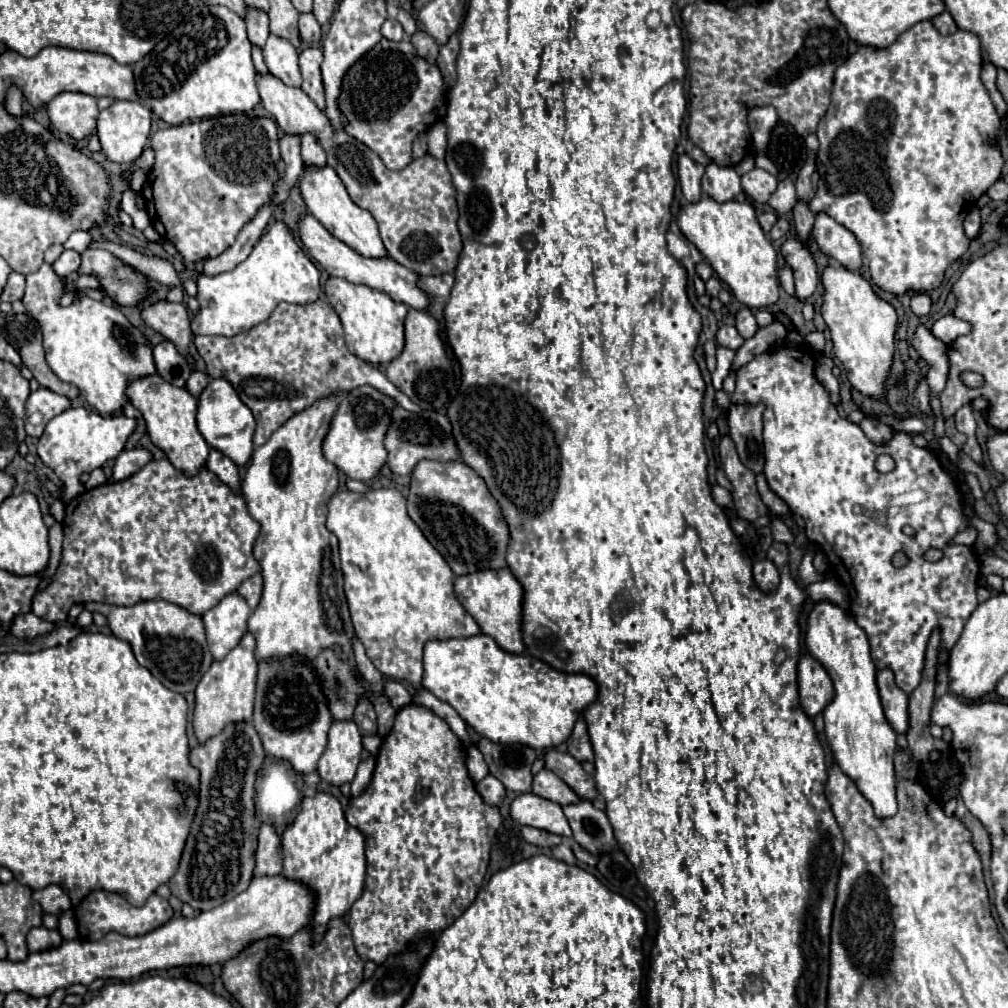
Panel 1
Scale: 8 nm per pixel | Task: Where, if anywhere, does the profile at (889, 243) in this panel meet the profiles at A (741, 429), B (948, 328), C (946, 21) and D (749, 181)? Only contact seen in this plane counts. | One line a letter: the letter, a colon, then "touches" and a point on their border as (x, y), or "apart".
A: apart
B: apart
C: touches (939, 31)
D: apart

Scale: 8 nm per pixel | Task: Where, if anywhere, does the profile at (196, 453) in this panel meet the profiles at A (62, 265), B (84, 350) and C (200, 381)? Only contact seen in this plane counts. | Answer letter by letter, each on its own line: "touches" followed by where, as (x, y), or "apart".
A: apart
B: touches (134, 378)
C: touches (189, 392)

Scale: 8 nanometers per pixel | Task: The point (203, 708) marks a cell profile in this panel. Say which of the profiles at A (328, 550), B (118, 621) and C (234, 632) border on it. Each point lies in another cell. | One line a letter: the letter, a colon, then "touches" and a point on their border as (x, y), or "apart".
A: touches (255, 644)
B: touches (202, 675)
C: touches (231, 648)

